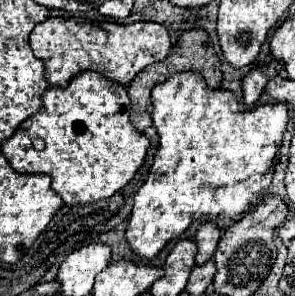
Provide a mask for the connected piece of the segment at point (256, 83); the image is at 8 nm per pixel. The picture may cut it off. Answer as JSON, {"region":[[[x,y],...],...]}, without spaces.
{"region":[[[266,67],[254,69],[254,71],[250,71],[250,73],[242,79],[242,93],[244,93],[244,105],[246,105],[246,107],[252,107],[252,105],[258,101],[258,97],[262,95],[266,83],[268,83]]]}

